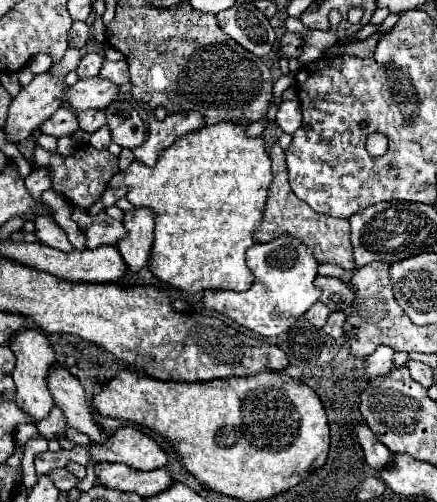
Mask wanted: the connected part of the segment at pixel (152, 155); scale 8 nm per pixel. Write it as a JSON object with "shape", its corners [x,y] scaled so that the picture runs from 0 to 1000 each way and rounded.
{"shape":[[[336,223],[336,255],[341,271],[336,279],[309,295],[309,319],[323,319],[336,331],[350,331],[359,323],[359,311],[368,299],[391,291],[405,275],[446,263],[465,255],[469,243],[460,227],[451,223],[405,223],[387,227],[378,239],[359,239],[355,223]]]}

